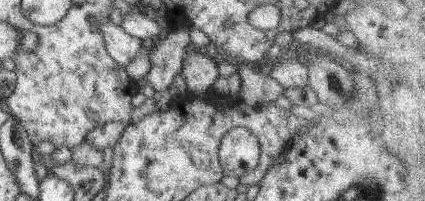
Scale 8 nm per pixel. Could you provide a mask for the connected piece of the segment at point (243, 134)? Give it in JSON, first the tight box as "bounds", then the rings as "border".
{"bounds":[219,127,260,176],"border":[[[234,127],[222,137],[219,160],[225,176],[238,176],[251,172],[258,166],[260,143],[251,129]]]}

